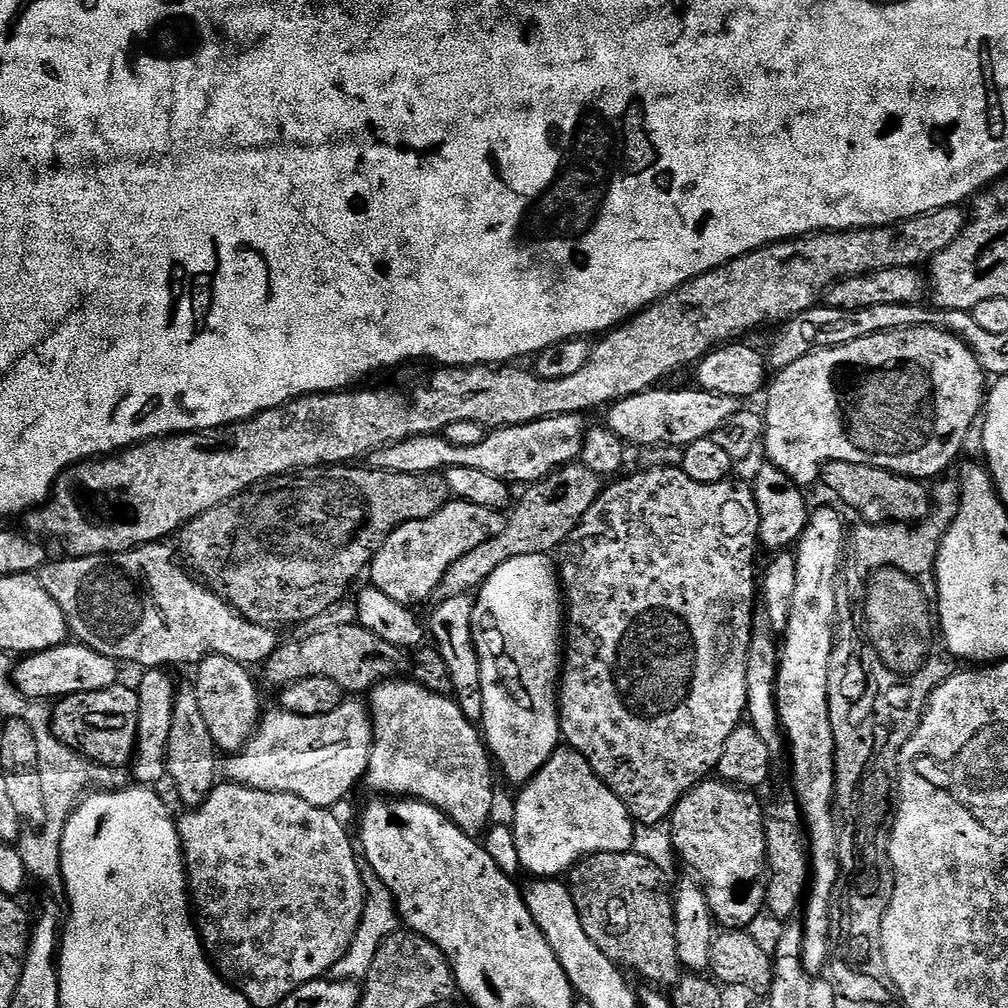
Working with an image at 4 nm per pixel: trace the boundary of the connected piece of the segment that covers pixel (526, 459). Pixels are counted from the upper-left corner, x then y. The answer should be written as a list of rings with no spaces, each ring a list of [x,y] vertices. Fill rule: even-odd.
[[[580,414],[551,416],[529,424],[498,428],[489,431],[484,440],[478,442],[478,446],[458,446],[447,440],[443,434],[415,436],[397,444],[388,444],[371,453],[370,464],[371,467],[394,474],[443,473],[454,466],[467,466],[474,470],[483,470],[485,474],[494,474],[494,478],[507,480],[509,485],[527,486],[544,479],[557,468],[580,460],[586,431],[584,420],[585,417]]]

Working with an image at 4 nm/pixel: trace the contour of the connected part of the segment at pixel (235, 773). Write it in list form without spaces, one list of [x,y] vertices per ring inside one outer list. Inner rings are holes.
[[[352,698],[337,706],[330,714],[321,716],[299,716],[293,712],[275,710],[263,717],[256,725],[256,732],[248,740],[241,752],[229,755],[223,761],[222,772],[234,784],[245,784],[247,788],[257,788],[267,792],[294,794],[310,806],[335,809],[336,803],[355,786],[365,779],[370,754],[372,753],[372,718],[367,707]]]

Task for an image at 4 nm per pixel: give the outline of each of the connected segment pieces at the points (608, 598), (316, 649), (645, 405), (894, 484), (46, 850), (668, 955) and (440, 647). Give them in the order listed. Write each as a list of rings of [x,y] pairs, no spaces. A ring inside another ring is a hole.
[[[680,466],[674,468],[648,468],[645,472],[636,472],[629,480],[625,478],[617,479],[615,482],[601,491],[600,496],[590,506],[588,513],[582,518],[582,522],[570,534],[567,544],[563,545],[564,561],[559,561],[558,571],[562,581],[563,591],[566,593],[566,651],[562,656],[562,675],[558,681],[558,707],[560,710],[560,734],[563,743],[569,748],[576,749],[590,762],[594,774],[628,807],[628,812],[632,815],[633,821],[637,825],[663,825],[671,817],[672,812],[678,806],[678,802],[692,788],[704,780],[709,779],[717,771],[719,759],[726,747],[726,740],[734,732],[737,725],[741,723],[742,713],[747,709],[747,658],[748,648],[751,646],[751,634],[753,625],[753,615],[758,608],[758,572],[756,576],[756,548],[760,544],[760,515],[758,514],[758,502],[752,493],[751,483],[735,484],[735,479],[729,478],[717,484],[703,484],[696,482],[686,474]],[[732,620],[732,644],[728,641],[728,623]]]
[[[359,622],[339,626],[337,629],[312,630],[301,640],[281,643],[262,665],[264,680],[275,690],[288,688],[302,678],[330,678],[338,682],[345,694],[371,693],[381,680],[391,680],[400,668],[401,649],[388,644],[382,638],[370,634]]]
[[[660,390],[640,392],[637,396],[627,396],[624,400],[616,401],[607,409],[606,427],[614,434],[618,434],[620,439],[629,445],[637,444],[640,448],[652,448],[655,444],[687,446],[694,443],[697,437],[711,437],[717,429],[720,412],[712,408],[713,397],[709,393],[703,390],[695,390],[696,392],[656,391]]]
[[[832,462],[823,465],[821,483],[834,492],[850,509],[858,512],[867,524],[918,524],[932,509],[929,489],[912,477],[897,476],[895,472],[865,463]]]
[[[64,743],[60,748],[52,748],[52,752],[44,756],[44,760],[39,762],[39,772],[42,774],[44,786],[42,806],[45,821],[41,824],[37,821],[23,823],[22,833],[16,846],[22,854],[23,865],[26,866],[29,875],[42,882],[52,882],[61,877],[61,838],[73,810],[90,789],[113,792],[117,788],[127,787],[130,774],[125,767],[107,767],[104,764],[94,763]]]
[[[635,851],[595,852],[581,859],[568,874],[571,897],[590,942],[620,967],[636,971],[656,988],[675,987],[682,975],[673,897],[666,877],[664,870]]]
[[[471,595],[455,596],[454,598],[446,598],[439,601],[435,605],[437,608],[432,612],[432,628],[430,624],[430,634],[436,638],[434,647],[442,654],[442,659],[446,661],[446,670],[450,670],[450,678],[452,679],[452,692],[456,705],[462,710],[462,714],[466,714],[466,718],[473,722],[483,721],[484,703],[482,702],[482,670],[480,669],[480,659],[476,653],[476,643],[474,642],[474,634],[472,633],[472,610],[474,600]]]

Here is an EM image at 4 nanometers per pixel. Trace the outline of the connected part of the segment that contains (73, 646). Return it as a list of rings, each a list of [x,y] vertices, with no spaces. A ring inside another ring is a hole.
[[[65,642],[50,650],[25,655],[21,660],[24,661],[17,666],[16,673],[10,676],[11,683],[25,698],[37,702],[55,702],[70,694],[106,690],[121,679],[117,661],[79,642]]]

